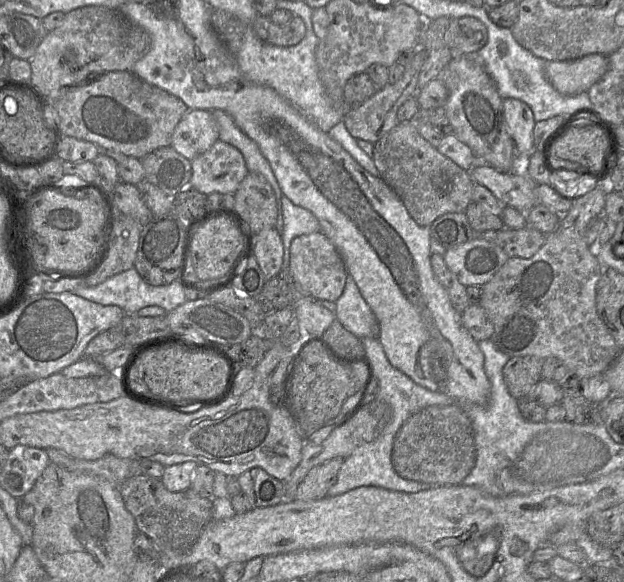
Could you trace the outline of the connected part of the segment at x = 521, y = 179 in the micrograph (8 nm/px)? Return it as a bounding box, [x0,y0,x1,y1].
[470,165,538,213]

